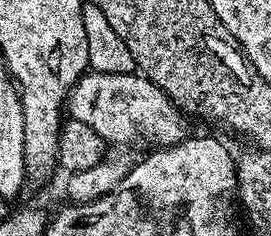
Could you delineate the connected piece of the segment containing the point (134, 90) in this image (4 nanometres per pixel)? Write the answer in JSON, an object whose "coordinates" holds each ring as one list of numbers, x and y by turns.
{"coordinates":[[88,70,73,85,67,97,65,111,70,118,81,121,93,129,108,144,127,143,130,139,144,139,155,149,172,147,188,138,188,116,153,81,132,73,101,73]]}

